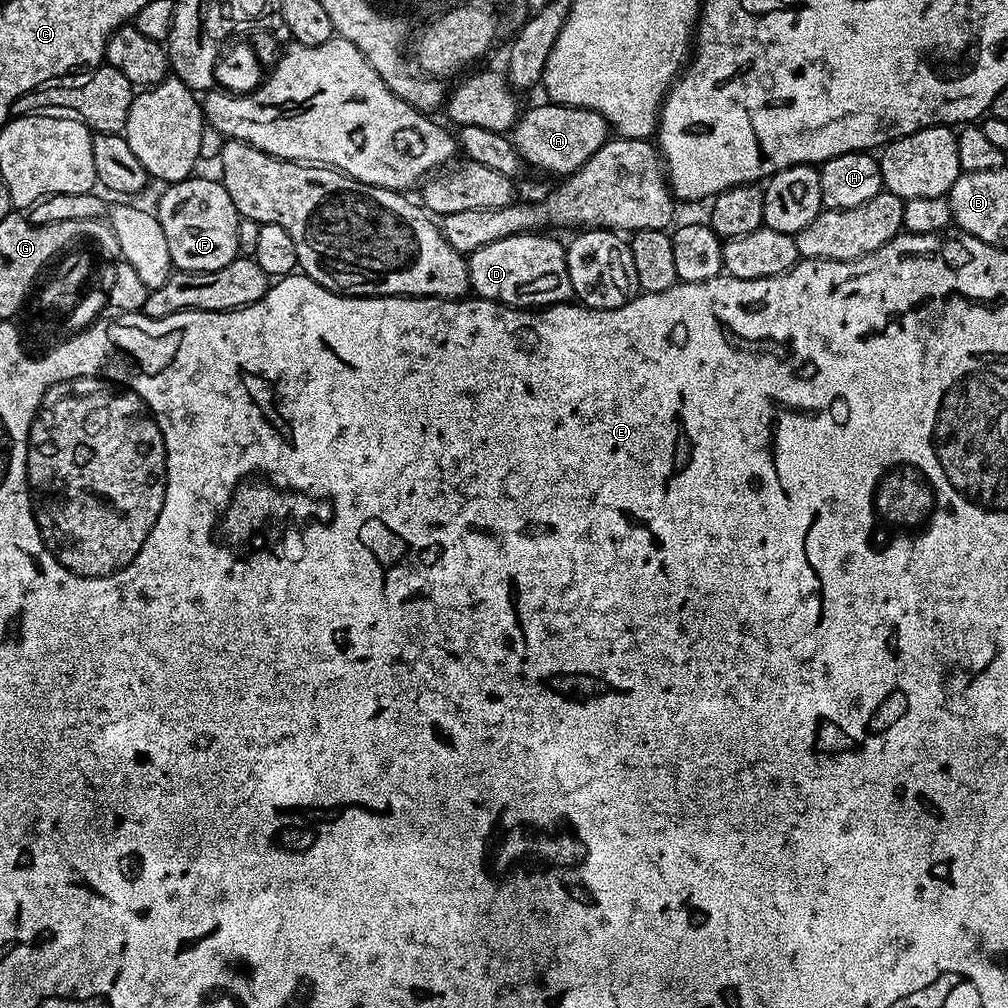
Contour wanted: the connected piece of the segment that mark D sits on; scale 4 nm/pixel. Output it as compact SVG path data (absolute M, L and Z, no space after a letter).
M552 234L511 236L474 250L467 257L471 291L481 300L496 300L509 308L525 310L569 303L574 293L566 270L566 248L548 235Z

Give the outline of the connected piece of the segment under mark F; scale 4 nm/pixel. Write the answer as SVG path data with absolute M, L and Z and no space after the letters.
M200 175L167 185L154 205L162 234L166 234L166 246L170 246L173 269L181 272L222 270L222 266L237 259L240 250L238 226L242 217L234 202L230 202L230 194L219 179L207 180Z

